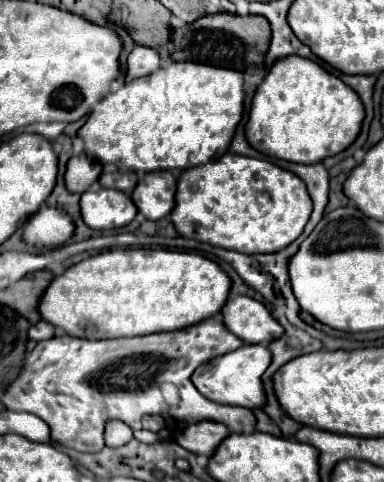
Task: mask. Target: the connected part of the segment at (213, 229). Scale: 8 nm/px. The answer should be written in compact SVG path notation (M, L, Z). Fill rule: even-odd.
M227 152L221 160L185 170L179 176L177 204L171 212L171 222L175 224L175 230L183 238L193 238L199 242L207 242L243 254L269 254L283 250L301 236L311 216L311 208L313 204L307 194L305 182L301 182L293 172L287 172L267 160L257 160Z

